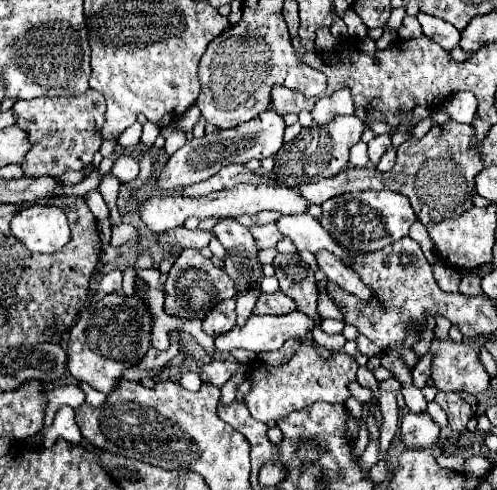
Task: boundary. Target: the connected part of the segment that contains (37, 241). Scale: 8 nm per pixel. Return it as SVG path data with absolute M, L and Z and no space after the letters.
M34 204L30 208L26 208L24 212L18 213L10 224L12 234L18 238L20 242L26 244L26 248L30 252L58 252L62 246L68 244L70 240L70 228L68 228L68 220L62 208L58 206L42 206L42 204Z

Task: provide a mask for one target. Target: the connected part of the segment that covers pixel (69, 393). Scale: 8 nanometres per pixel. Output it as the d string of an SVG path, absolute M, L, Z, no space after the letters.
M66 384L66 386L60 386L60 388L44 390L44 396L46 396L44 426L50 426L54 422L54 416L62 406L70 406L72 410L76 410L84 404L84 398L86 398L82 388L76 386L76 384Z

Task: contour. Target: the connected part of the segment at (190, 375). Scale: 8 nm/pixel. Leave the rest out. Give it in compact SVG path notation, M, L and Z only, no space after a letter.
M186 372L180 379L181 386L190 391L190 392L197 392L201 385L202 381L200 379L200 375L196 372Z

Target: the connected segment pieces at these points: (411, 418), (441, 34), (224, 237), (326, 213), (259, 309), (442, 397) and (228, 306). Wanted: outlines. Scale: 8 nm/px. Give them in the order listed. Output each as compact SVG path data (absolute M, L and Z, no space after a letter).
M408 412L408 436L402 436L406 448L418 448L418 450L432 448L438 444L438 436L440 428L432 422L432 418L426 412L416 416Z
M418 12L418 22L422 26L422 32L436 44L440 44L444 50L450 52L456 46L460 46L460 32L452 24L424 12Z
M224 218L214 226L216 238L226 248L226 272L234 278L236 290L246 290L252 284L258 284L262 278L262 268L256 260L256 246L252 234L234 218Z
M356 192L340 194L322 204L322 228L334 238L338 246L348 252L374 252L390 246L392 242L408 236L408 228L416 220L416 214L402 194L396 192Z
M276 290L274 294L260 294L254 314L272 314L272 316L280 316L280 314L288 314L296 310L296 304L292 302L292 298L288 298L282 290Z
M440 392L436 394L434 398L440 408L446 412L448 416L448 422L450 422L450 428L456 432L456 434L462 434L466 432L466 424L468 420L472 418L472 408L470 404L466 404L460 396L452 394L452 392Z
M234 298L218 302L204 318L204 332L210 336L216 334L224 334L226 330L230 330L232 326L236 326L236 312L234 312Z

